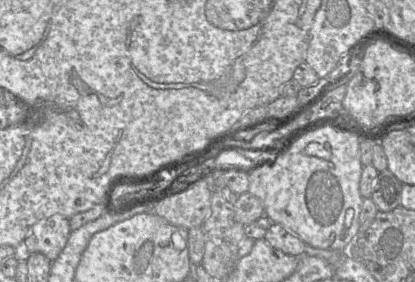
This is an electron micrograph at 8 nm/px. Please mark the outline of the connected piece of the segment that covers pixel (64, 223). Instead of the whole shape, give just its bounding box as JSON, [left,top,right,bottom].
[22,215,70,262]

